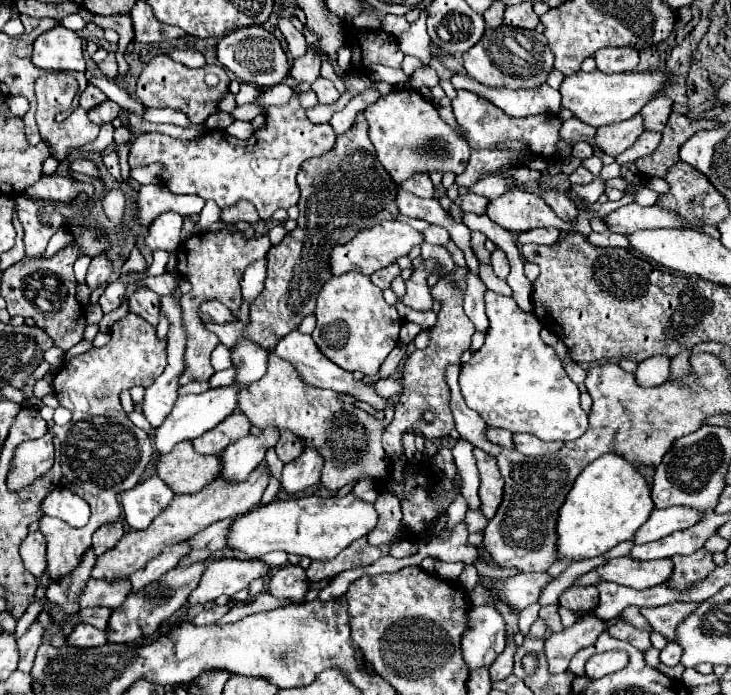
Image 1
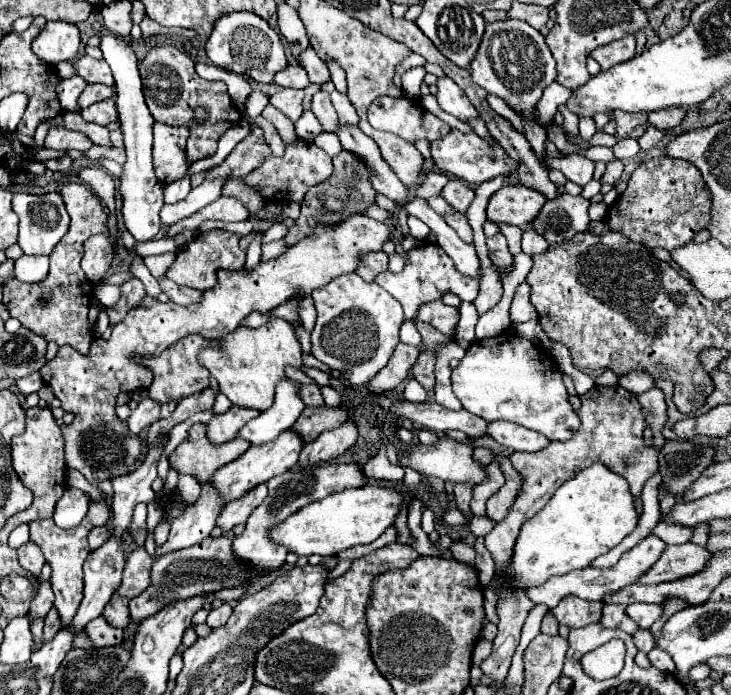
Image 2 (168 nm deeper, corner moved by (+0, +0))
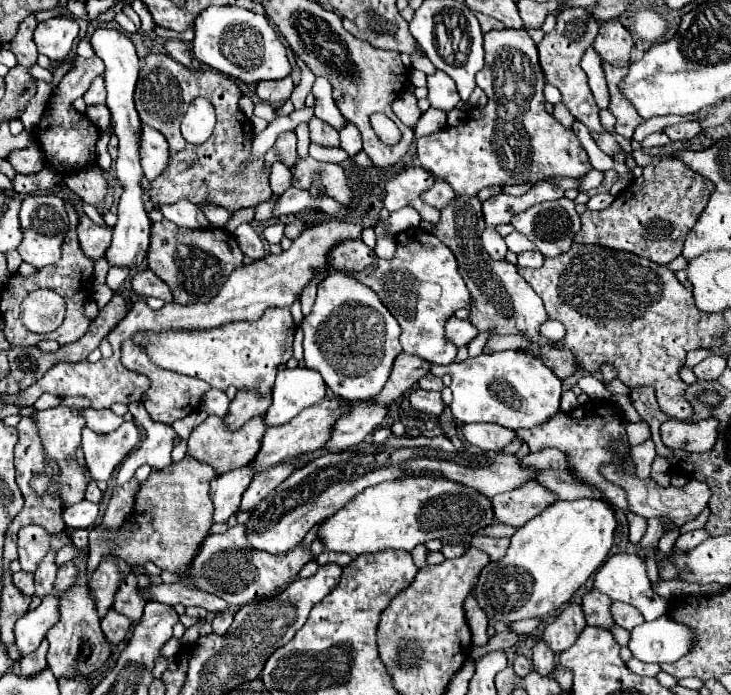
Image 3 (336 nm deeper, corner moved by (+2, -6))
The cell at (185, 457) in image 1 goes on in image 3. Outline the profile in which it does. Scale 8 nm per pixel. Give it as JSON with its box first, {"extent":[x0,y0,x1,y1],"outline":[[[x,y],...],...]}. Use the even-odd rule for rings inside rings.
{"extent":[187,417,265,475],"outline":[[[207,417],[201,425],[197,425],[189,437],[189,449],[187,455],[191,455],[193,459],[211,465],[219,475],[227,473],[231,469],[237,467],[245,467],[249,461],[253,461],[253,457],[257,455],[259,447],[261,447],[261,437],[265,433],[265,425],[263,425],[263,417],[255,417],[251,421],[247,421],[241,429],[237,431],[229,431],[223,425],[221,417]]]}

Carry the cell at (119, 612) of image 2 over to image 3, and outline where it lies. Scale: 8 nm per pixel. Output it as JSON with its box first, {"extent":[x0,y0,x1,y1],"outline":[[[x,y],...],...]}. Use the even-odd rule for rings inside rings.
{"extent":[113,575,145,623],"outline":[[[127,575],[121,581],[121,589],[115,597],[113,609],[117,609],[117,613],[129,617],[133,623],[137,623],[143,615],[143,607],[145,607],[145,599],[141,599],[137,595],[137,579],[135,575]]]}

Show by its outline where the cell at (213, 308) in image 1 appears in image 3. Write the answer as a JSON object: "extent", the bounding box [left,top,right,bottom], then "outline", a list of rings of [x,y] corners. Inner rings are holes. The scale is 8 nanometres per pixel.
{"extent":[131,269,173,303],"outline":[[[149,269],[139,271],[133,279],[131,279],[131,287],[135,293],[143,295],[143,297],[159,297],[165,303],[173,301],[173,293],[169,293],[169,285],[165,285],[165,281],[161,281],[157,275],[153,275]]]}

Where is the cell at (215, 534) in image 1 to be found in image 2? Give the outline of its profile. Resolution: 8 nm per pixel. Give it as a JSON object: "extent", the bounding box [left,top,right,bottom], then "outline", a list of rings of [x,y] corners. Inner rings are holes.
{"extent":[217,485,267,533],"outline":[[[255,485],[251,491],[247,491],[243,497],[231,501],[225,505],[223,513],[217,519],[217,527],[221,527],[225,533],[233,531],[235,525],[245,523],[251,515],[251,511],[261,503],[261,499],[267,495],[267,485]]]}

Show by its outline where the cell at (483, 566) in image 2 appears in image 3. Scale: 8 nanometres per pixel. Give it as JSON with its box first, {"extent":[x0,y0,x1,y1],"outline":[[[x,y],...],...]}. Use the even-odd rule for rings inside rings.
{"extent":[471,537,509,563],"outline":[[[471,537],[471,547],[479,547],[483,553],[489,555],[491,563],[499,561],[507,547],[509,547],[509,539],[491,539],[491,537]]]}

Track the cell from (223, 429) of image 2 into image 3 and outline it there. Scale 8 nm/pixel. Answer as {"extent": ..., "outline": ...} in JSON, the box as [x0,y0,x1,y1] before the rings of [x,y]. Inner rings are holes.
{"extent":[223,391,271,429],"outline":[[[237,391],[237,395],[235,395],[235,399],[231,401],[229,411],[227,411],[227,415],[223,417],[223,421],[225,421],[227,429],[239,429],[239,427],[243,427],[249,419],[267,413],[269,405],[271,405],[271,399],[257,397],[257,395],[251,393],[251,391]]]}

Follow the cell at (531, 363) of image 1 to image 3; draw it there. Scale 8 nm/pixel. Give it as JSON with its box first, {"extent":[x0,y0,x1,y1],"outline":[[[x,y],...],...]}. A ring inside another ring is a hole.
{"extent":[449,351,561,431],"outline":[[[501,351],[469,357],[449,365],[453,403],[451,411],[459,423],[495,423],[513,431],[543,425],[559,411],[561,381],[541,359],[525,351]]]}

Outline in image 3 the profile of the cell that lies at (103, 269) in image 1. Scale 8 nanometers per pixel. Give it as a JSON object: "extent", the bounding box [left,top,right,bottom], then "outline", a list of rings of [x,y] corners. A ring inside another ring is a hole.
{"extent":[77,211,111,263],"outline":[[[81,211],[77,235],[79,235],[79,245],[85,257],[89,257],[93,263],[97,263],[105,255],[105,249],[109,249],[111,229],[95,225],[83,211]]]}

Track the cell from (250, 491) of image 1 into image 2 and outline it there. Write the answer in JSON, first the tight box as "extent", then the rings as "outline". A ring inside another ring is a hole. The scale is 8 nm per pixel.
{"extent":[211,429,305,503],"outline":[[[287,429],[277,439],[269,441],[269,443],[261,443],[257,447],[249,447],[239,459],[235,459],[233,463],[227,463],[219,471],[215,471],[215,475],[211,477],[211,483],[215,485],[217,491],[221,491],[223,501],[229,503],[229,501],[237,499],[239,495],[245,495],[251,487],[269,481],[273,475],[283,475],[285,471],[295,467],[299,461],[299,453],[301,453],[303,445],[305,443],[303,443],[301,435],[295,433],[293,429]]]}

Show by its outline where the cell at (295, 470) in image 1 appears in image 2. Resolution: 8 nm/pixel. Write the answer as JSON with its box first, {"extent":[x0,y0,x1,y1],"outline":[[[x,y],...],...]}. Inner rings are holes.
{"extent":[299,421,359,467],"outline":[[[353,421],[343,423],[337,429],[327,429],[317,439],[313,439],[311,443],[303,447],[299,455],[299,465],[305,467],[305,465],[315,465],[315,463],[337,459],[339,455],[355,447],[357,439],[359,439],[359,429],[357,429],[357,423]]]}

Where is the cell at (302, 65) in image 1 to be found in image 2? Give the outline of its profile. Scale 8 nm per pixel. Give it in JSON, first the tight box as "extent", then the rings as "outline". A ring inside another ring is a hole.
{"extent":[273,67,309,89],"outline":[[[285,67],[283,71],[279,71],[275,77],[273,77],[273,83],[277,83],[279,87],[291,87],[291,89],[305,89],[309,85],[309,79],[307,79],[307,73],[303,67]]]}

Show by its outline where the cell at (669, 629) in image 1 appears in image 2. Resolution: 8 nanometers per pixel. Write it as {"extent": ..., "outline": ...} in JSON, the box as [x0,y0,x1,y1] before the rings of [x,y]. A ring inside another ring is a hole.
{"extent":[627,603,663,629],"outline":[[[633,603],[627,605],[627,615],[639,625],[649,629],[653,625],[653,621],[657,621],[661,617],[663,609],[659,605],[649,605],[649,603]]]}

